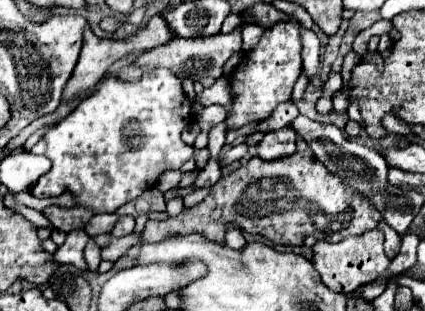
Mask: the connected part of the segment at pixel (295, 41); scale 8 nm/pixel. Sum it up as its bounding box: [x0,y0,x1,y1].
[225,19,303,129]

